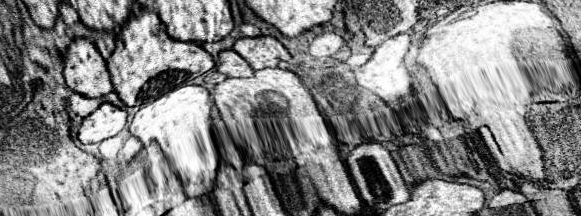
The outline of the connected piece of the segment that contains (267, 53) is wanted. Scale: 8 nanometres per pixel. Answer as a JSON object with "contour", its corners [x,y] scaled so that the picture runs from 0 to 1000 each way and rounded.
{"contour":[[[417,171],[403,199],[403,236],[417,255],[434,319],[454,319],[454,310],[475,310],[478,282],[499,282],[499,245],[492,218],[472,181],[472,171]]]}

